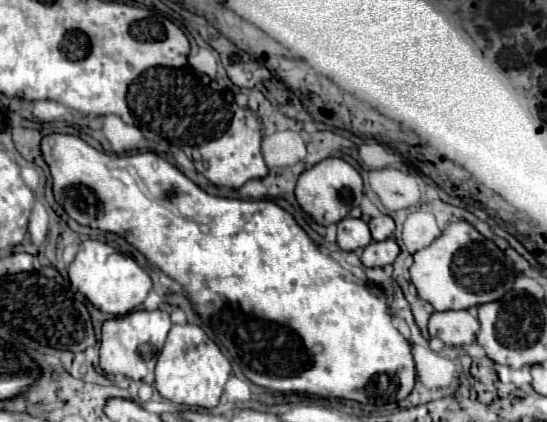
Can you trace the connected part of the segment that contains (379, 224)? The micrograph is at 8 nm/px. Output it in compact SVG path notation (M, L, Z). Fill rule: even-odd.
M382 214L378 218L372 218L368 226L370 226L372 238L378 240L378 242L388 240L388 238L394 236L394 220L390 216L386 216L386 214Z

